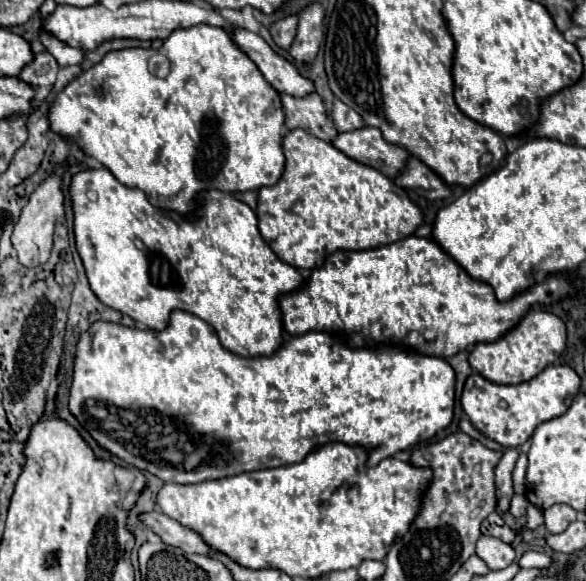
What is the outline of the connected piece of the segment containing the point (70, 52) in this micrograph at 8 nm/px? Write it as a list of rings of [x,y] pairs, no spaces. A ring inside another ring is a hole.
[[[39,29],[39,41],[43,43],[43,47],[57,59],[59,67],[67,67],[67,65],[79,65],[83,61],[83,51],[75,49],[55,37],[49,37],[49,31]]]

